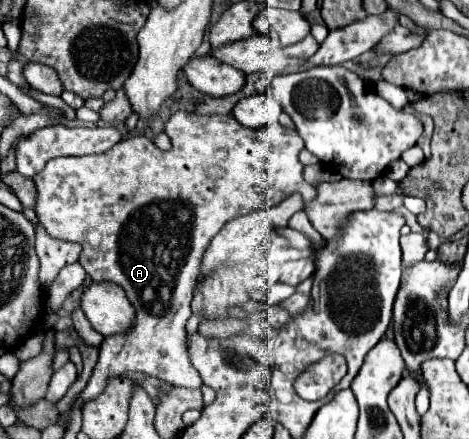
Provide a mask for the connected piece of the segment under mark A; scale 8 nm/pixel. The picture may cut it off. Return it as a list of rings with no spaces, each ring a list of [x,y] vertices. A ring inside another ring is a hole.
[[[176,112],[166,122],[164,132],[172,140],[172,148],[168,152],[158,150],[144,136],[134,136],[124,138],[104,154],[50,160],[44,170],[32,178],[38,190],[34,210],[46,232],[52,238],[82,244],[84,250],[80,254],[80,264],[90,278],[94,282],[108,280],[122,286],[136,310],[136,320],[126,332],[108,336],[100,344],[98,364],[94,366],[88,386],[78,396],[76,404],[96,398],[104,390],[108,378],[122,376],[124,372],[142,372],[172,386],[200,388],[200,374],[188,360],[184,326],[192,314],[192,294],[198,284],[202,256],[212,236],[216,236],[216,232],[220,232],[232,216],[260,208],[260,204],[278,204],[292,192],[300,192],[306,202],[316,196],[316,190],[302,180],[304,166],[296,154],[300,154],[304,142],[296,130],[280,124],[252,130],[240,126],[234,116]]]

